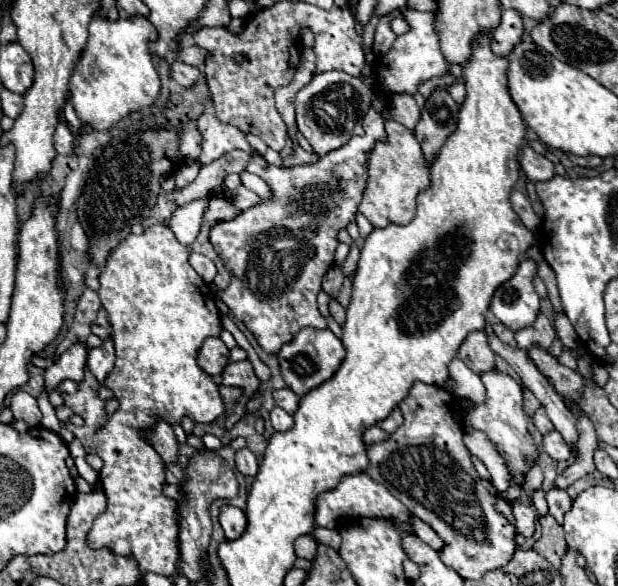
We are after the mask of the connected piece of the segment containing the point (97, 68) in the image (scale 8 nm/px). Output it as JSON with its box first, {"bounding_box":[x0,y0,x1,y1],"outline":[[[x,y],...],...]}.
{"bounding_box":[69,16,161,130],"outline":[[[143,16],[91,20],[85,52],[69,82],[71,102],[83,122],[95,130],[107,130],[131,110],[139,110],[157,100],[161,82],[149,54],[149,42],[155,38],[155,28]]]}

